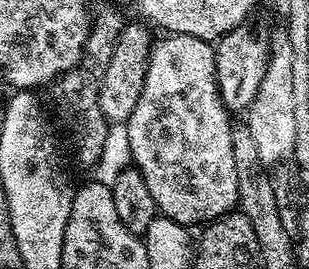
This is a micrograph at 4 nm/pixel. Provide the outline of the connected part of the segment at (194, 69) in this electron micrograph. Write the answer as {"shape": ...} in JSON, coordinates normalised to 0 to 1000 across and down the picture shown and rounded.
{"shape":[[[547,126],[531,141],[537,149],[511,145],[482,182],[463,335],[411,450],[417,576],[427,606],[463,647],[463,677],[476,677],[476,706],[489,706],[489,736],[502,736],[518,799],[602,840],[650,840],[770,770],[773,662],[761,632],[754,554],[761,461],[741,450],[748,420],[715,375],[693,167],[628,134]]]}

